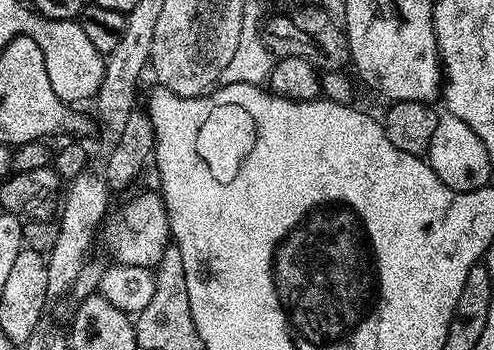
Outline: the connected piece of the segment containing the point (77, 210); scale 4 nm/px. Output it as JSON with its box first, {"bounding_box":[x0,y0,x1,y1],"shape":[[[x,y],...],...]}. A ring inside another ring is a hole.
{"bounding_box":[46,168,110,300],"shape":[[[87,168],[67,183],[63,194],[64,207],[60,210],[60,218],[58,217],[60,227],[58,240],[46,256],[48,263],[46,284],[49,299],[52,300],[62,297],[63,294],[67,295],[71,291],[74,280],[78,280],[78,272],[82,272],[84,263],[89,257],[88,248],[92,244],[92,236],[108,210],[110,187],[99,169]],[[67,188],[68,191],[66,191]]]}

